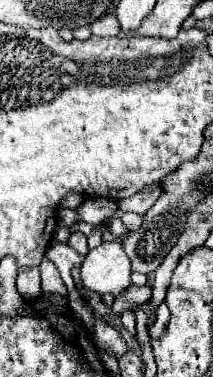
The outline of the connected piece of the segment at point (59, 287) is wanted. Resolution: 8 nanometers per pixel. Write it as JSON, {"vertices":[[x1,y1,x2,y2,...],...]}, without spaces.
{"vertices":[[48,258,42,260,42,264,40,264,40,274,42,274,42,290,54,292,54,294,60,294,60,296,66,296,66,294,68,294,64,282,62,282,58,270,56,270,56,266,54,266]]}

